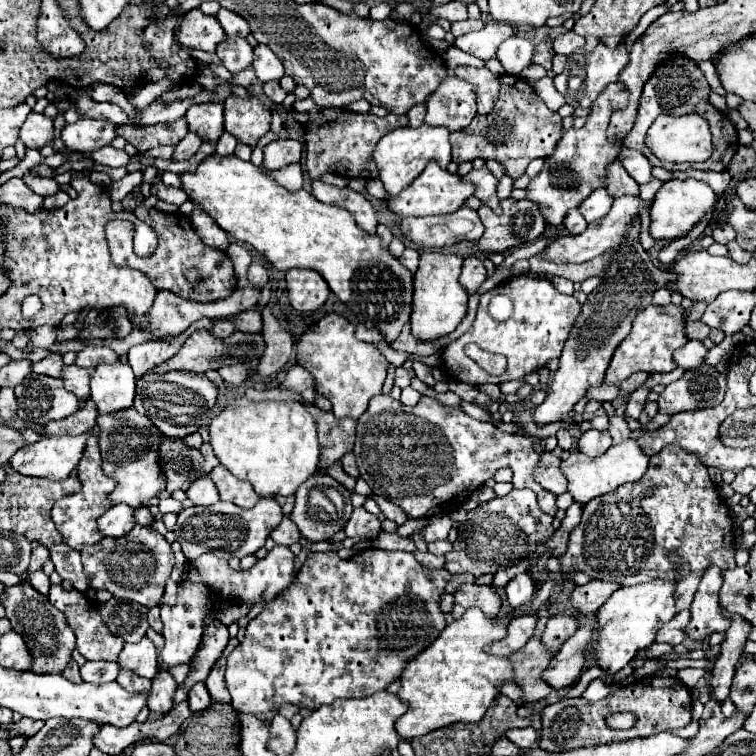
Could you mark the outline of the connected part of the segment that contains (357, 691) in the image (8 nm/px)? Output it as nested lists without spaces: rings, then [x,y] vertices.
[[[369,548],[365,552],[351,556],[349,560],[341,560],[335,552],[311,552],[311,554],[307,554],[307,560],[305,560],[303,568],[299,570],[297,578],[291,582],[291,586],[287,590],[283,590],[283,594],[279,594],[271,604],[267,604],[265,610],[257,618],[253,618],[249,622],[245,638],[229,654],[225,680],[227,680],[227,688],[231,692],[231,698],[233,698],[231,706],[239,712],[255,714],[263,722],[271,722],[275,712],[283,704],[295,704],[299,708],[307,706],[307,708],[315,710],[315,708],[319,708],[323,704],[331,704],[339,698],[365,698],[365,696],[371,696],[379,690],[385,690],[391,682],[395,682],[399,678],[401,670],[407,664],[407,658],[425,650],[445,628],[447,622],[445,622],[445,614],[439,608],[439,602],[441,602],[441,596],[445,594],[445,586],[447,586],[449,578],[451,578],[451,574],[445,568],[429,570],[429,568],[421,566],[415,560],[415,556],[409,554],[409,552],[387,552],[387,550],[379,550],[379,548]]]

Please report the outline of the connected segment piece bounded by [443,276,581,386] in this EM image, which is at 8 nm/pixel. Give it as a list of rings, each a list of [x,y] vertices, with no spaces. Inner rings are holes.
[[[517,276],[495,290],[481,295],[477,316],[471,328],[443,352],[443,366],[451,380],[461,380],[471,386],[501,384],[507,380],[521,380],[531,372],[541,370],[551,358],[559,358],[569,332],[581,314],[581,304],[575,296],[561,294],[549,280],[533,276]],[[467,342],[479,344],[487,352],[495,352],[507,358],[507,370],[501,376],[491,376],[479,368],[469,356],[463,354]]]

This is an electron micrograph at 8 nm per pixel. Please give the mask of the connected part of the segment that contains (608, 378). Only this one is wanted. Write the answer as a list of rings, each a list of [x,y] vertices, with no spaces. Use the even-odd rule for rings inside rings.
[[[669,304],[669,306],[647,306],[645,310],[641,310],[633,322],[631,334],[617,346],[613,360],[607,368],[605,374],[605,382],[617,386],[619,382],[623,382],[625,378],[629,378],[635,372],[671,372],[673,368],[677,368],[677,364],[673,362],[673,352],[677,348],[681,348],[687,342],[685,336],[685,310],[681,306]]]

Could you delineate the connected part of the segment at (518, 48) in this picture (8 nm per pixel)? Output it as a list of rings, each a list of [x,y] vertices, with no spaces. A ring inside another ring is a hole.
[[[511,36],[511,38],[507,38],[507,40],[497,48],[495,58],[501,62],[505,74],[519,76],[521,70],[531,64],[533,50],[535,50],[535,44],[533,44],[529,38]]]

